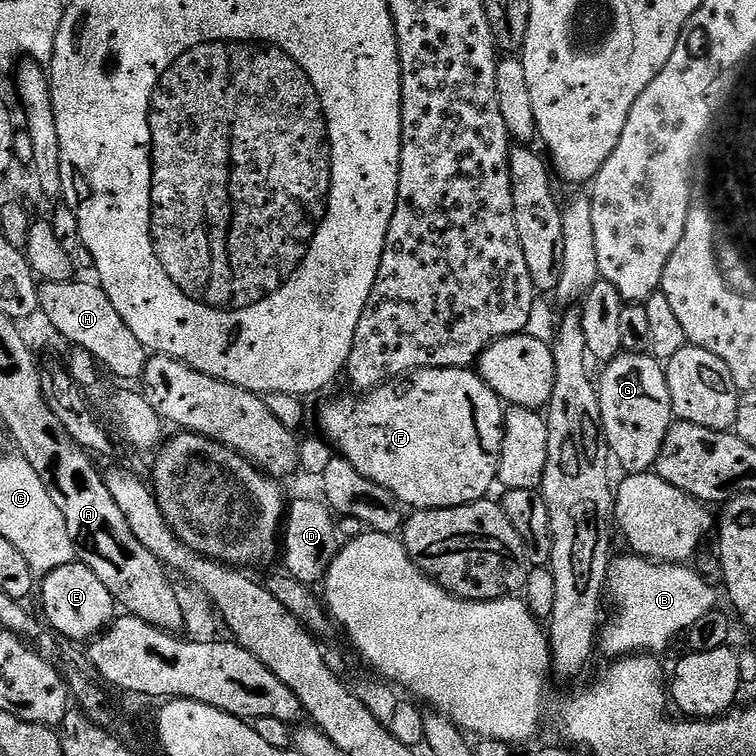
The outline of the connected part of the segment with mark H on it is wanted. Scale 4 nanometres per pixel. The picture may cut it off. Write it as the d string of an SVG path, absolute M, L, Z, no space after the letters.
M73 279L70 282L43 282L39 285L39 289L40 310L44 311L53 322L56 335L61 341L69 340L73 349L86 350L95 358L97 365L104 367L105 364L120 380L139 381L143 377L144 367L150 353L142 346L142 342L138 342L138 338L134 338L130 326L126 326L126 322L122 322L122 314L118 314L118 310L114 310L114 302L110 302L110 298L99 283L79 284Z

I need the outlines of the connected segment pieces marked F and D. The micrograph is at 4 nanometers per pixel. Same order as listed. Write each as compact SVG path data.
M419 368L373 388L363 398L356 396L330 401L320 412L320 428L325 433L320 432L362 478L386 486L408 510L453 508L489 495L488 487L500 475L506 405L472 368Z
M296 500L287 505L282 525L282 565L287 575L298 583L316 586L328 575L328 568L334 562L342 547L342 540L336 537L337 517L327 504L316 500Z

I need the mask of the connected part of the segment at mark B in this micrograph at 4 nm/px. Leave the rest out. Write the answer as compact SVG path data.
M617 555L608 570L607 595L612 600L612 617L602 628L602 652L608 658L629 654L661 654L675 636L683 637L698 618L706 618L717 607L716 592L684 564L661 564L642 556Z

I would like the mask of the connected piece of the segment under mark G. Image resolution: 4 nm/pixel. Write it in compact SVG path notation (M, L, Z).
M624 352L616 359L607 361L603 368L604 373L598 376L602 426L604 427L604 437L608 440L608 447L615 463L617 460L625 468L623 471L628 474L655 469L656 459L662 450L662 442L674 423L670 386L668 385L665 365L651 354Z

